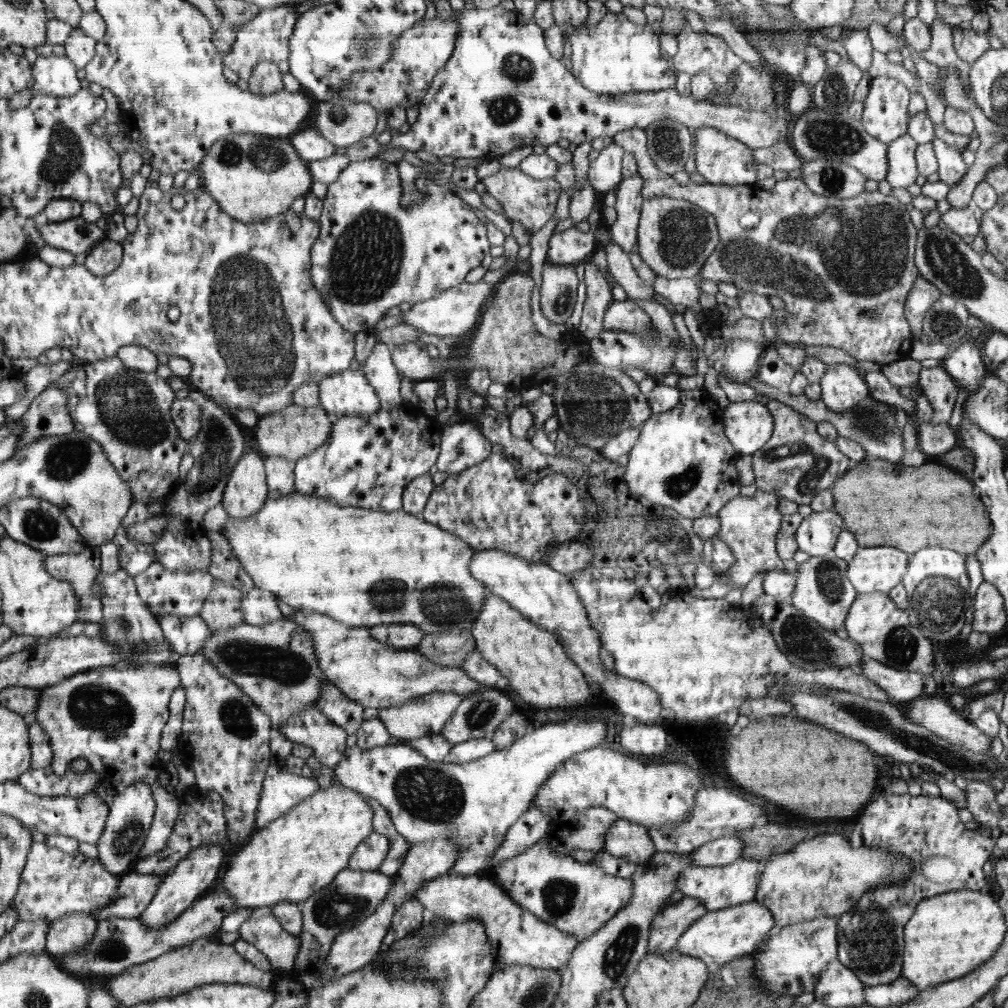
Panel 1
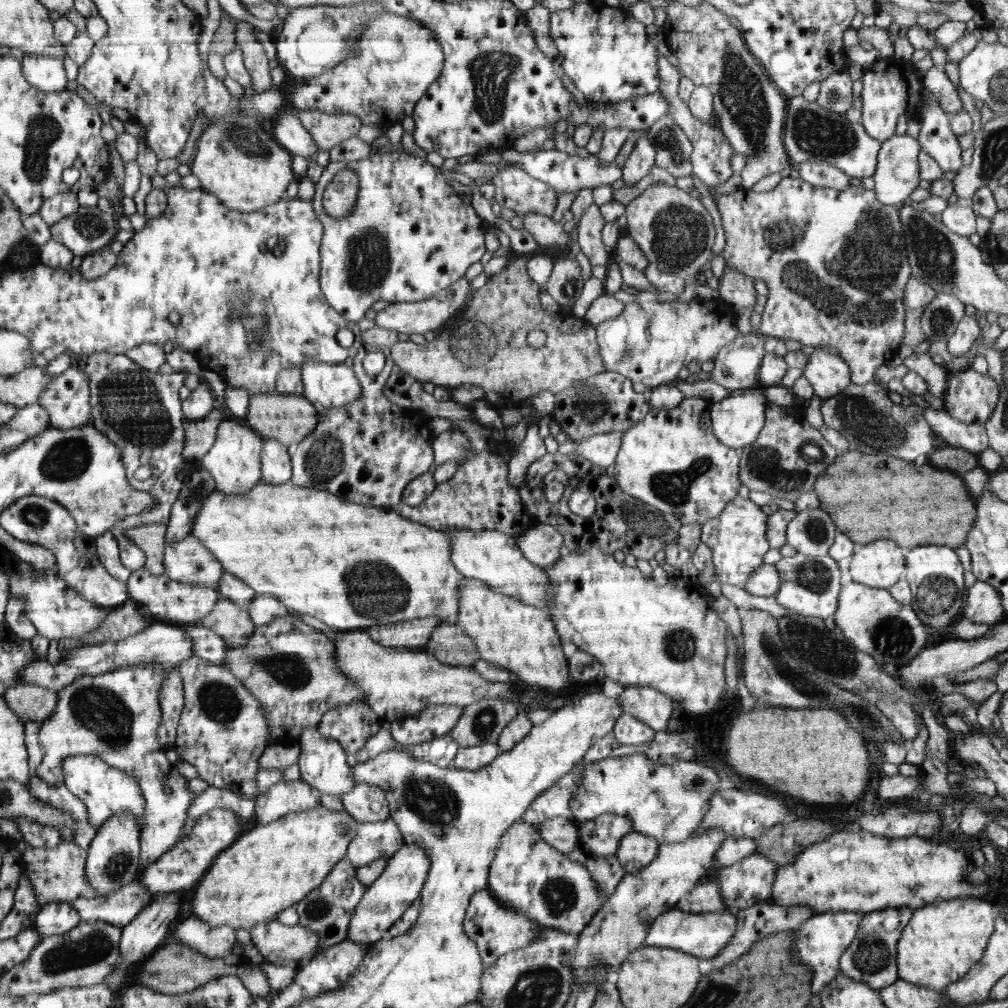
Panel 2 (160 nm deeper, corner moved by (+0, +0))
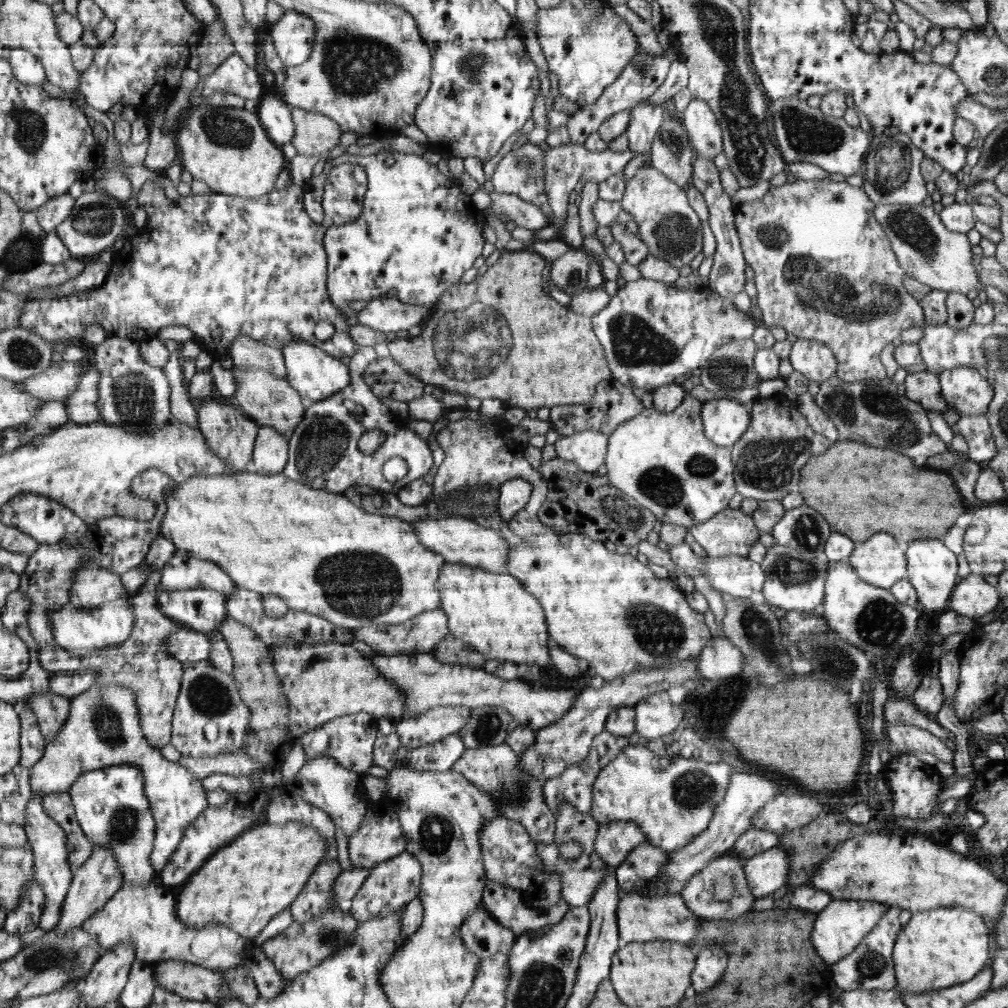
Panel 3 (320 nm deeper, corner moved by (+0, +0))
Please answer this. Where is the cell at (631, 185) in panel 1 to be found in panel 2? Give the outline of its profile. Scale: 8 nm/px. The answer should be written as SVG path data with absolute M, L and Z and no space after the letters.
M644 136L634 145L631 155L623 166L623 176L626 185L634 185L646 176L656 163L656 147Z

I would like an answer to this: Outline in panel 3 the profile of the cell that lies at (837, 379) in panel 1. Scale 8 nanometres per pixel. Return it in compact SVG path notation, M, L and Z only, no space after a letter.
M797 339L791 346L789 361L794 370L819 384L837 372L833 352L823 342L814 339Z

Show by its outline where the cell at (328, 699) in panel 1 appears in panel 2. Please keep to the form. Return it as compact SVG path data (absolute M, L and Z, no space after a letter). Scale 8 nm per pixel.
M360 701L329 710L317 728L326 738L337 739L345 752L355 755L381 729L382 722L370 705Z

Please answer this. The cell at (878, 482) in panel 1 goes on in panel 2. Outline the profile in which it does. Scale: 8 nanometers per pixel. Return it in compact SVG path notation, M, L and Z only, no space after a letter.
M850 449L844 454L839 454L830 468L826 468L822 476L818 476L813 491L818 495L819 507L830 515L834 524L848 538L854 540L856 545L868 544L878 538L890 538L900 548L916 548L924 544L944 544L950 548L966 547L967 534L972 528L977 513L976 501L969 494L963 480L956 478L955 473L947 470L940 472L934 468L936 467L932 464L914 466L906 460L890 458L886 454L882 458Z

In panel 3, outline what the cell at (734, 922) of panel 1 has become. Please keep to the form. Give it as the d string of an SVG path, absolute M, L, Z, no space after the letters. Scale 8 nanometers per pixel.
M624 894L617 910L620 937L626 942L676 941L690 946L701 936L703 918L690 911L680 895L646 898L640 894Z

